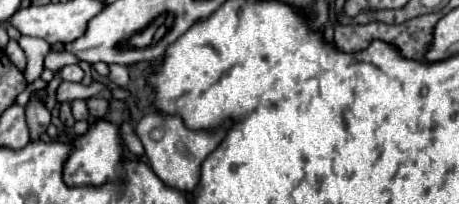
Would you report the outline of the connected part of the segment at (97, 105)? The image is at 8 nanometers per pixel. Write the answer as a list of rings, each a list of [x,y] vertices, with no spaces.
[[[93,97],[87,101],[87,107],[89,107],[89,113],[93,117],[105,117],[109,113],[109,101],[107,99],[101,99],[101,97]]]

